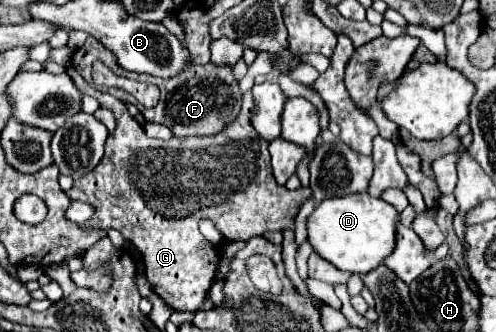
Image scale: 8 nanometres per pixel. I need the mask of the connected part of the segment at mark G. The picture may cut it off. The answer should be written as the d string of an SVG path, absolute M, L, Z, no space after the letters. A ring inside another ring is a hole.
M69 67L69 75L73 77L77 89L85 95L91 95L99 101L101 107L107 107L113 111L117 119L117 129L109 135L105 145L105 155L101 163L81 179L75 181L73 189L67 191L71 199L91 203L95 207L95 215L91 221L83 223L83 227L95 227L95 229L117 229L123 233L127 241L131 241L141 253L145 263L145 273L155 289L155 293L165 299L165 303L175 311L199 311L205 293L209 293L211 285L215 283L219 257L217 247L201 237L199 231L199 219L201 215L209 215L209 219L217 225L217 229L223 233L225 239L251 239L255 235L263 235L265 231L281 231L293 227L293 217L299 213L301 205L309 199L311 189L299 187L295 191L287 189L285 185L277 185L271 173L269 163L269 143L253 129L251 115L255 109L253 93L243 93L243 107L233 125L223 129L221 133L213 137L185 137L177 139L171 137L169 141L151 139L145 135L145 129L129 115L123 101L109 93L101 93L93 89L73 67ZM163 213L181 213L181 219L167 219Z

